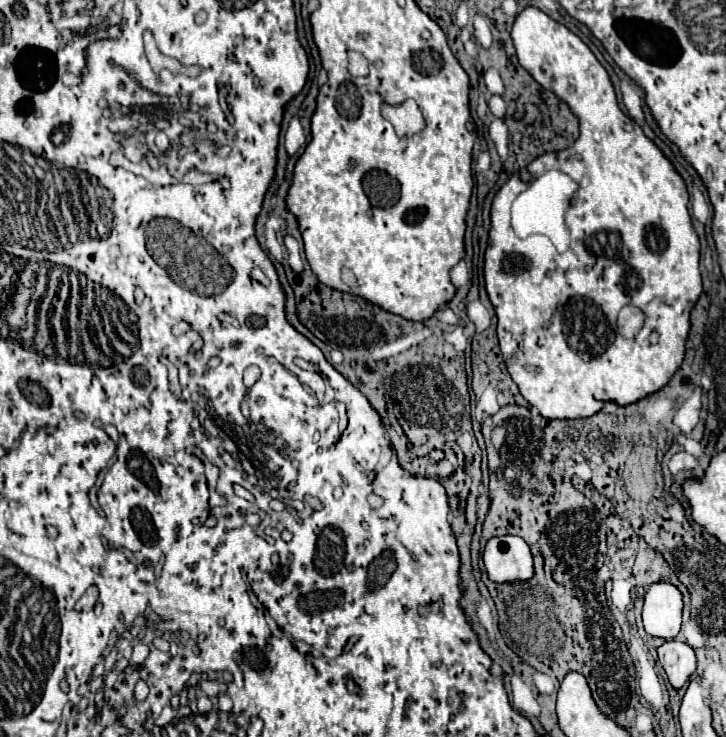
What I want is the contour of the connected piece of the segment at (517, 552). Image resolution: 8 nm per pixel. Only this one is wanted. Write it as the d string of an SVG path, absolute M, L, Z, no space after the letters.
M515 535L489 539L483 551L485 569L495 583L517 583L533 577L533 555L529 545Z

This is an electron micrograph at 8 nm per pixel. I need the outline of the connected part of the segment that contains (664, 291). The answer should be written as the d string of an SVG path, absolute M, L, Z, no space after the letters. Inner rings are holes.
M527 7L517 15L511 39L519 63L531 77L541 87L551 89L577 115L581 135L571 149L537 157L529 165L529 173L539 179L527 189L519 175L513 175L495 195L489 247L485 251L485 287L497 311L497 335L503 359L521 395L545 419L593 417L607 401L631 405L661 391L681 367L691 307L703 289L699 271L701 245L691 223L689 193L681 175L643 129L619 109L613 83L593 51L575 33L537 7ZM545 169L565 169L573 181L561 171L545 173ZM571 195L573 201L569 201ZM567 203L569 231L565 227ZM627 303L641 307L647 315L647 323L635 339L625 339L617 331L617 315Z

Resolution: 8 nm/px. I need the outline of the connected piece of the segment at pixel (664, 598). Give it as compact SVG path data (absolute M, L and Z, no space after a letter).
M655 581L653 585L649 585L643 605L645 631L663 641L671 641L681 631L681 623L683 623L681 591L667 581Z

